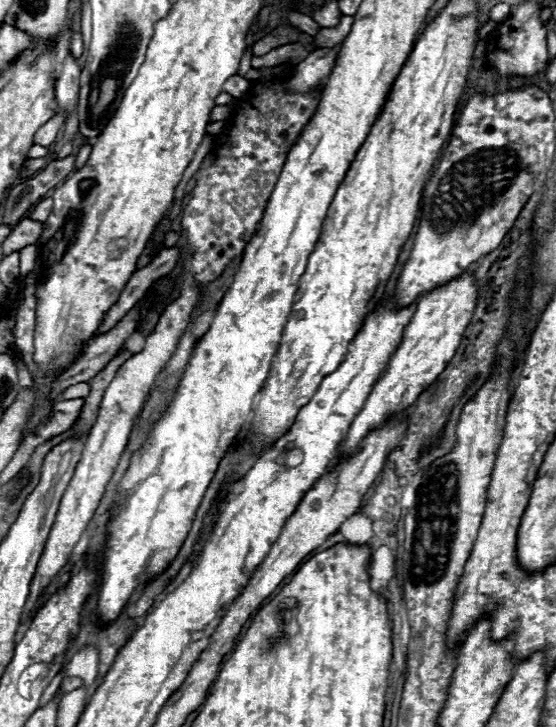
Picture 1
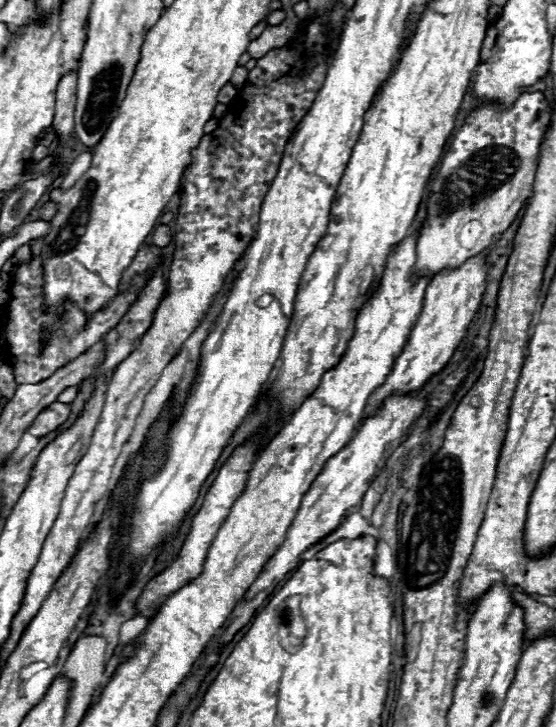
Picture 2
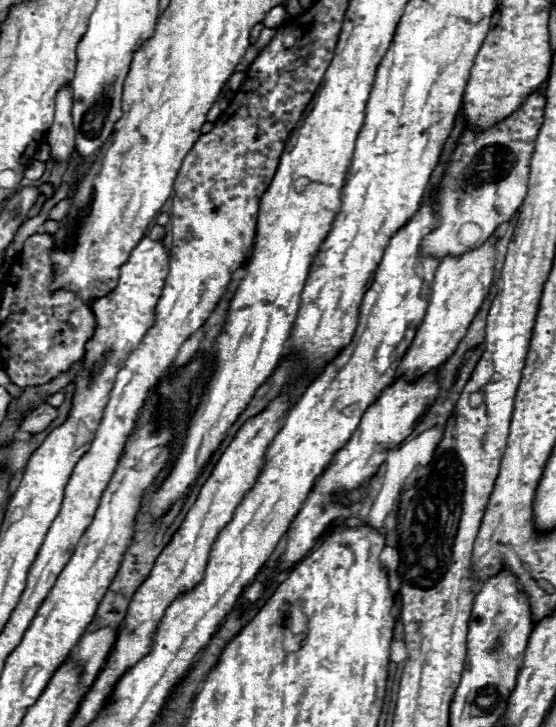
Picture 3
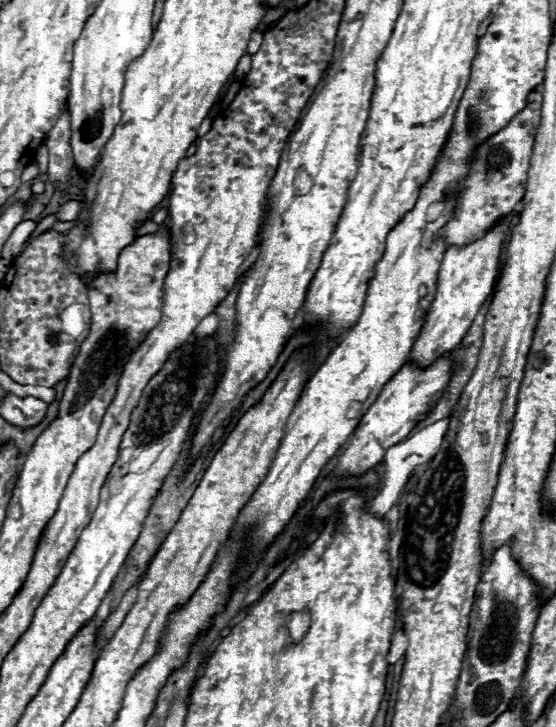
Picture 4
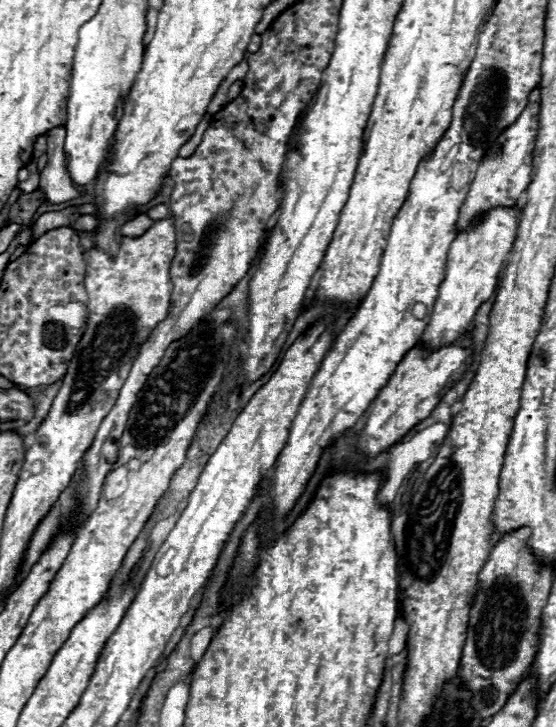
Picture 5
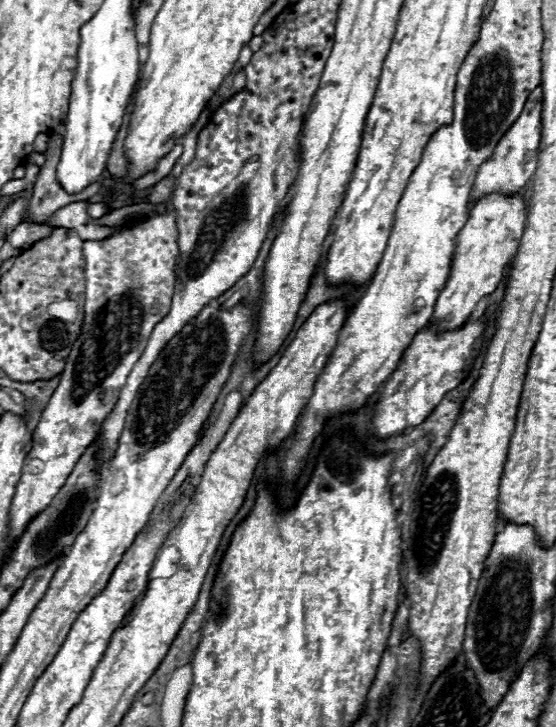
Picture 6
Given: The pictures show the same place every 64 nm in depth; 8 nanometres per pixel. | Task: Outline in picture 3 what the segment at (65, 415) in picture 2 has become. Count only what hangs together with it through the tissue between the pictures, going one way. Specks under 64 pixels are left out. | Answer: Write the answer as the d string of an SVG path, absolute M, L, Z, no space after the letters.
M42 404L40 408L36 408L32 414L28 414L24 420L22 420L22 430L24 432L30 432L30 434L38 434L42 430L46 430L50 426L50 422L58 418L58 408L50 406L50 404Z

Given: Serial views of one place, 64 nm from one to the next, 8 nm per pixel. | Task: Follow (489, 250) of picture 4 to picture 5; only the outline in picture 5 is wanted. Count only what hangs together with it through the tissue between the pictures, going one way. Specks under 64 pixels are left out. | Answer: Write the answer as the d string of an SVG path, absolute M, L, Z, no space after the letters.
M494 208L472 230L460 234L452 242L446 258L446 274L440 284L430 322L420 338L420 342L430 350L452 344L466 334L480 304L494 294L502 276L502 266L518 232L518 214L518 208Z

